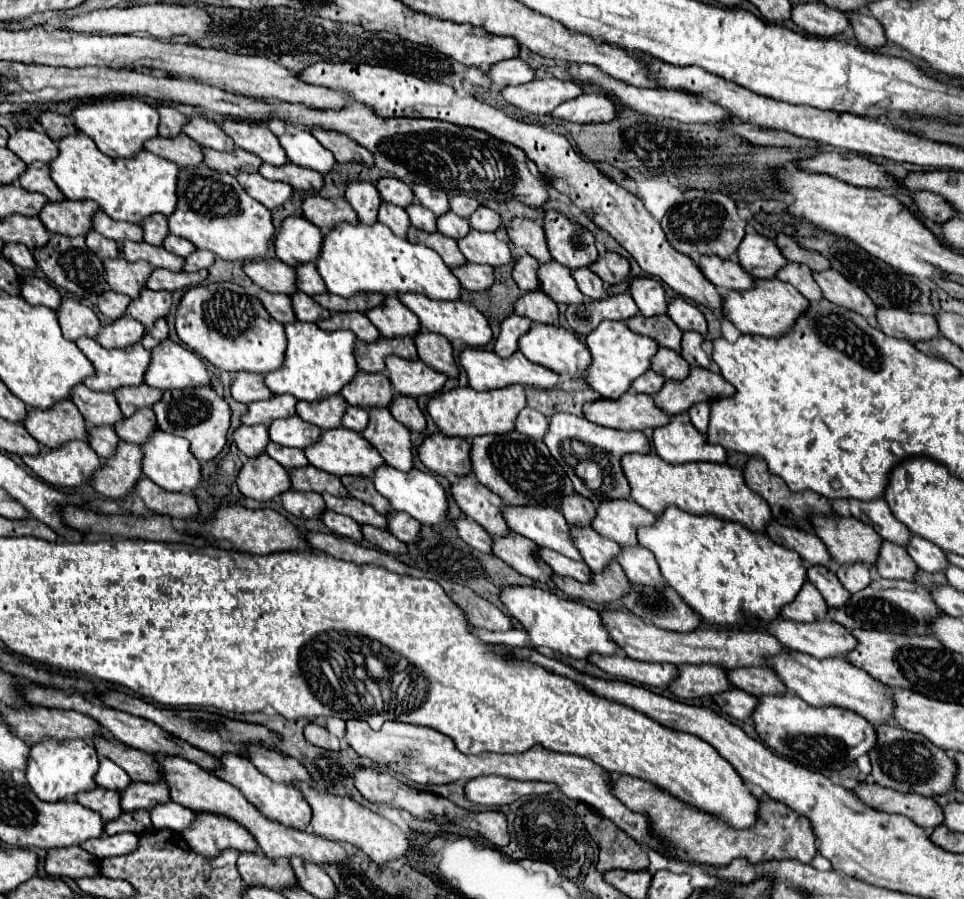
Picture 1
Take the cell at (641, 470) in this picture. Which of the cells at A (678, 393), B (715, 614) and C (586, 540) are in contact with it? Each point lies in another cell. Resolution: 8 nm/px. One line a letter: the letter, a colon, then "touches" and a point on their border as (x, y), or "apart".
A: apart
B: touches (713, 515)
C: apart

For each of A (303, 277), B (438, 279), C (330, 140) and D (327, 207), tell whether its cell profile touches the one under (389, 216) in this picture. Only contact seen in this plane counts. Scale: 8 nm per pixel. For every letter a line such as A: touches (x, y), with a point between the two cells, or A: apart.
A: apart
B: touches (390, 229)
C: apart
D: apart

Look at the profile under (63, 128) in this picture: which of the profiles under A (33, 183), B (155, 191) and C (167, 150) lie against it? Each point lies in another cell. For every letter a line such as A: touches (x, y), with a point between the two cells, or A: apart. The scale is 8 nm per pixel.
A: apart
B: touches (67, 135)
C: apart

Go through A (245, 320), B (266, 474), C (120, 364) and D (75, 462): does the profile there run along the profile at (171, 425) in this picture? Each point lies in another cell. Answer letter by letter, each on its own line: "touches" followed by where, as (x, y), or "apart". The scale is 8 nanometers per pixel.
A: apart
B: apart
C: apart
D: apart

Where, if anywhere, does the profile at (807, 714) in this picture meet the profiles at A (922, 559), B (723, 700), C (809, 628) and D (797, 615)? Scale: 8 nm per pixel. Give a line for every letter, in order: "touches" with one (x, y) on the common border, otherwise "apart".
A: apart
B: touches (755, 708)
C: apart
D: apart

